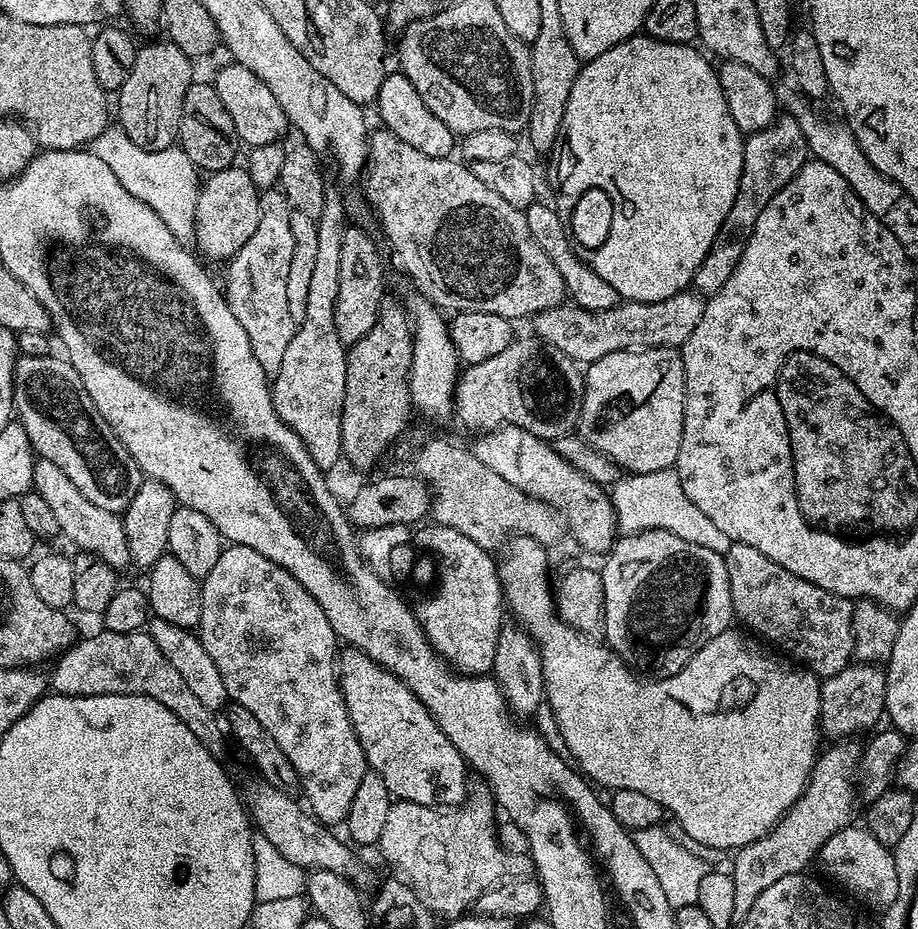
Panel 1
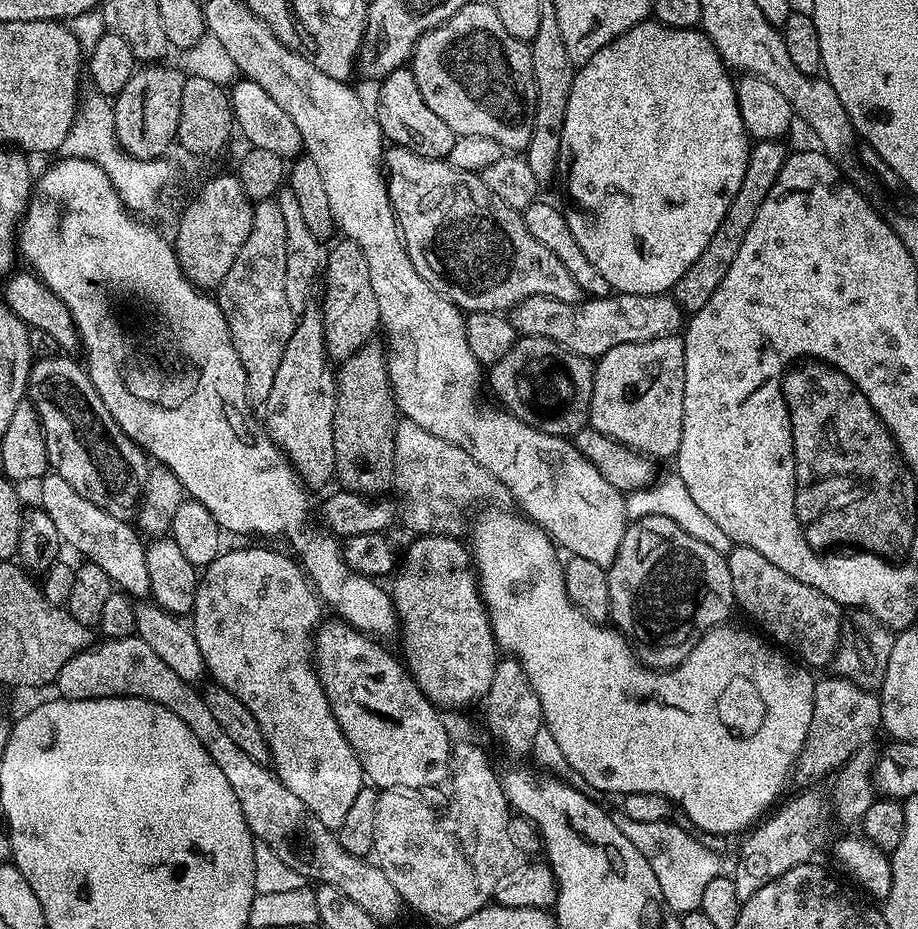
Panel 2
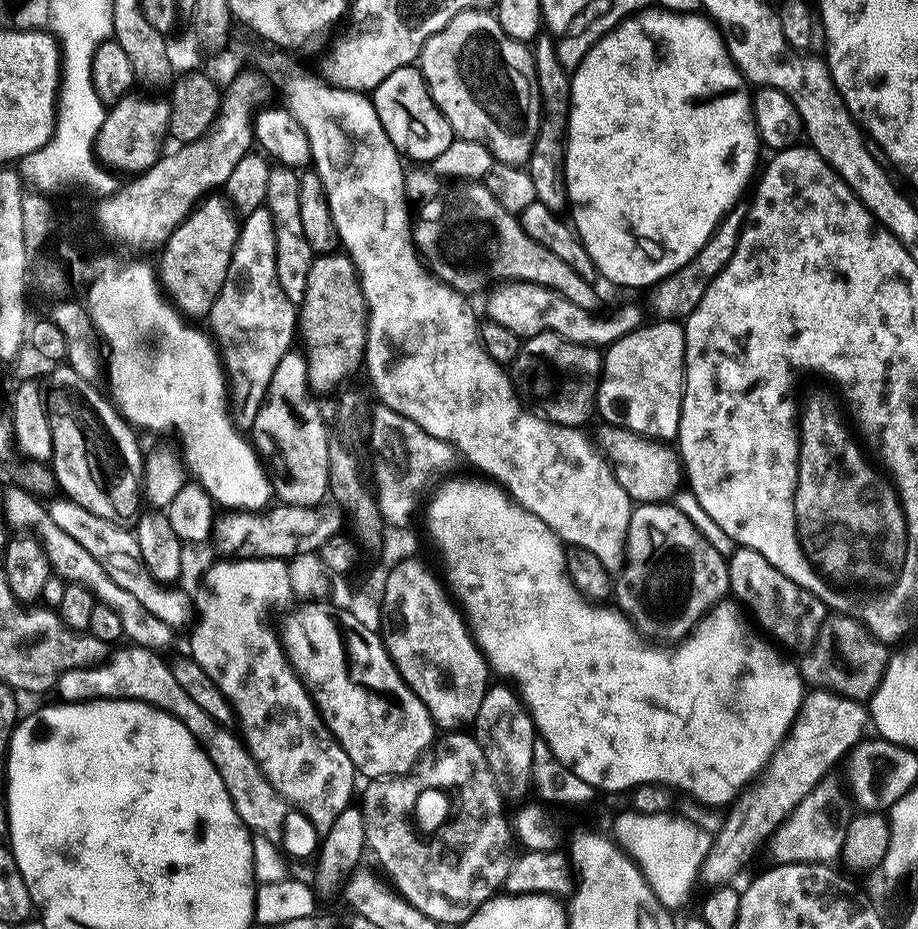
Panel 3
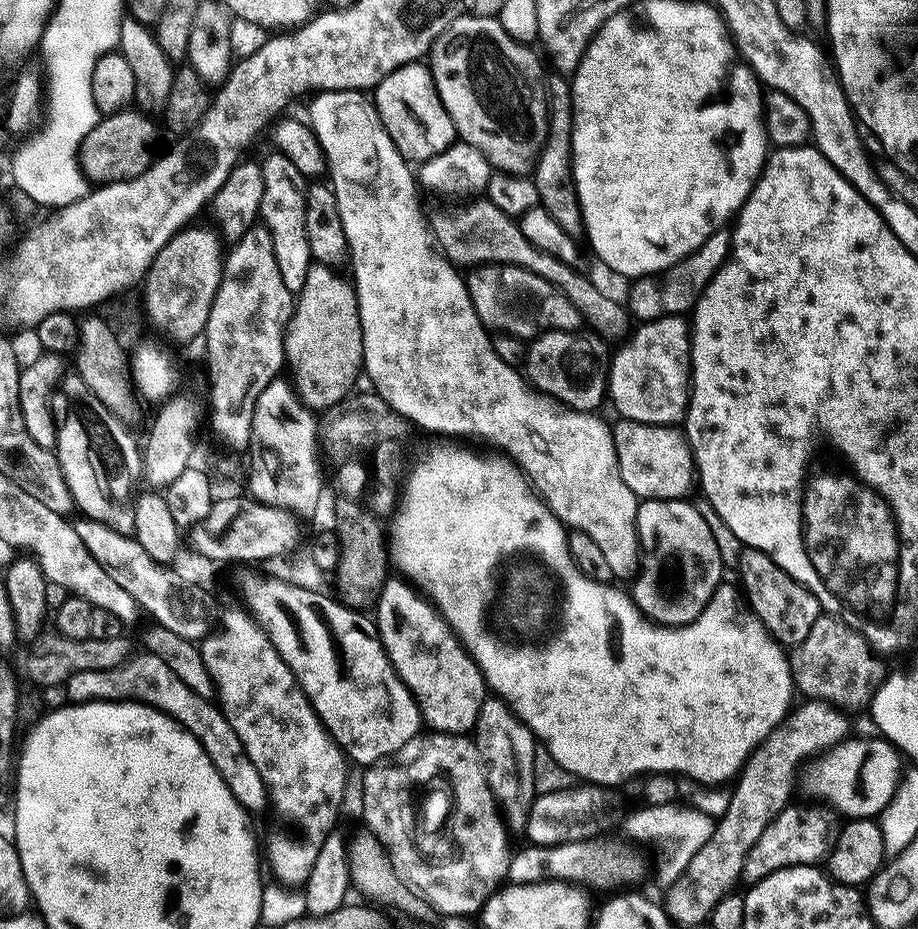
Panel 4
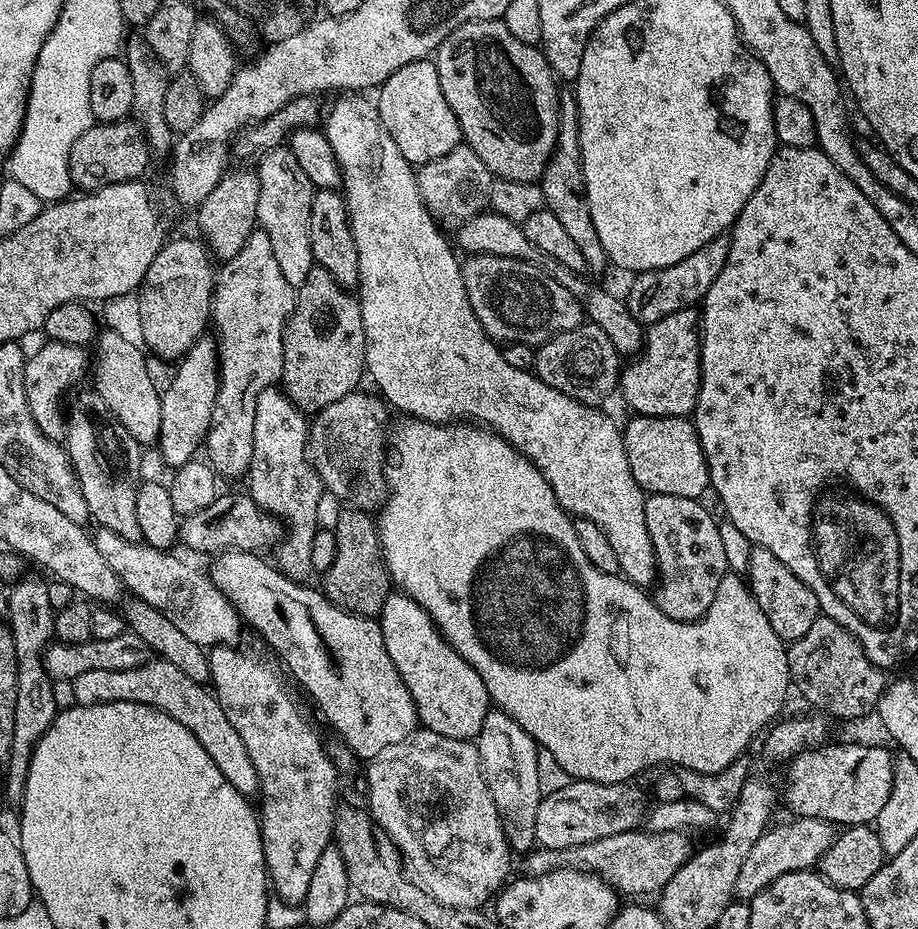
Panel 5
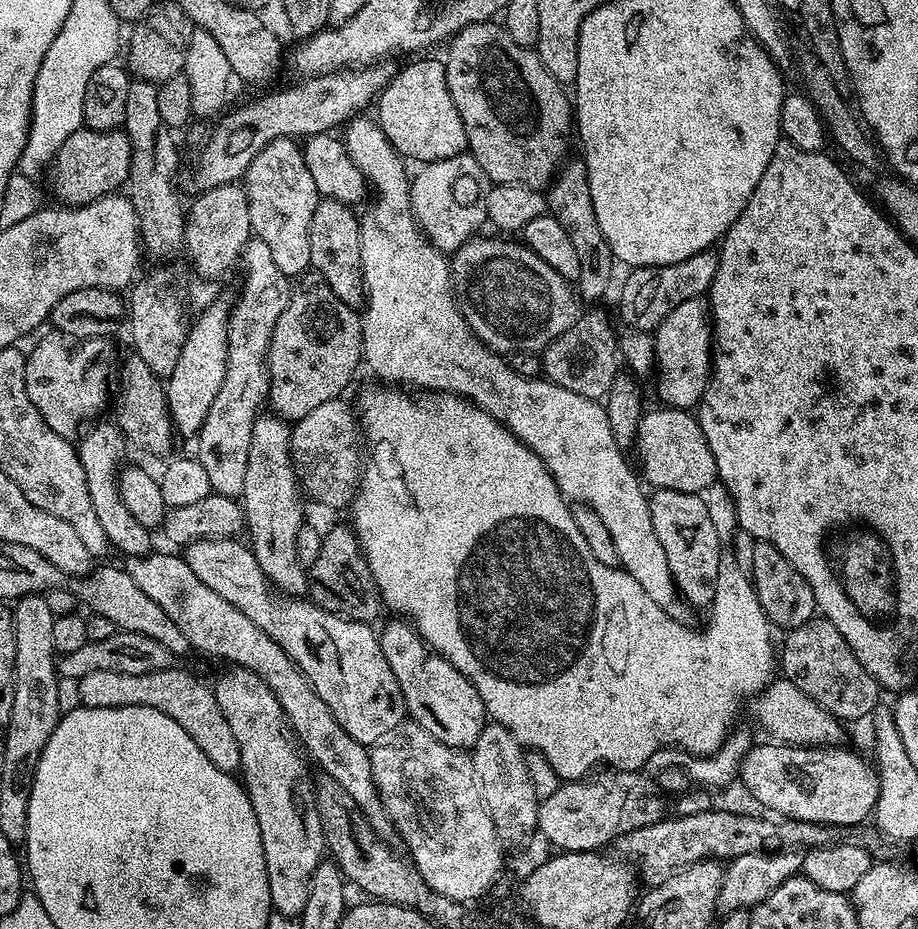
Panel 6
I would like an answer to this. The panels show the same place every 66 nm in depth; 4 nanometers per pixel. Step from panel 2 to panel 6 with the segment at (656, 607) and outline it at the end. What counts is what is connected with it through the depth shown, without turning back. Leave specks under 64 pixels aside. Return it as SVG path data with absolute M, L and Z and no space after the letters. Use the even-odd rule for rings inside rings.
M657 488L651 493L648 509L650 522L654 524L654 534L658 536L658 542L666 552L666 562L676 583L676 591L685 597L692 596L695 592L701 592L704 598L711 597L718 582L722 542L718 538L714 522L710 522L703 495Z

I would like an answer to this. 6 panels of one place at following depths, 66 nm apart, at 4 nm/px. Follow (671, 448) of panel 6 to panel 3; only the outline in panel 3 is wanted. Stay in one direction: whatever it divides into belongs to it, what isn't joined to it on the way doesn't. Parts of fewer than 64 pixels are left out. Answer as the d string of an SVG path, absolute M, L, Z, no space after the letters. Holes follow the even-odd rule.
M604 424L598 434L601 449L611 464L619 485L637 503L663 503L672 498L679 482L682 482L682 462L679 453L667 443L641 436L627 426Z

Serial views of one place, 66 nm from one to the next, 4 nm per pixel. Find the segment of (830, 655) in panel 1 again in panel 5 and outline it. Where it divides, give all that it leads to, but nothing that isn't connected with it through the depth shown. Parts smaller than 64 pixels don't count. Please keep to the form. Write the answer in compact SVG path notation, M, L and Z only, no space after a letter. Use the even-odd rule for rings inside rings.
M753 547L751 551L746 556L746 583L762 614L766 614L766 622L770 622L774 634L778 634L782 641L791 642L802 638L802 634L806 634L806 630L814 626L816 617L821 615L820 603L814 590L810 590L810 586L806 586L806 582L798 579L786 565L778 562L778 558L770 554L770 550Z

